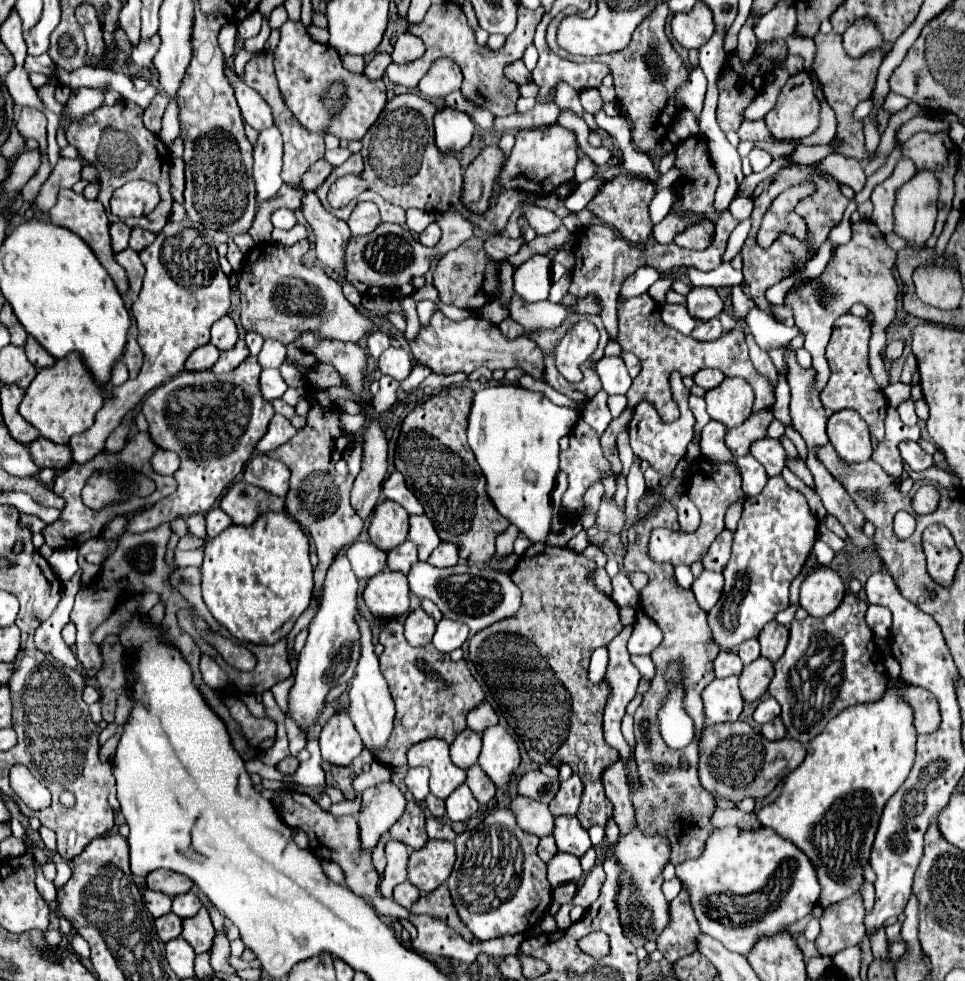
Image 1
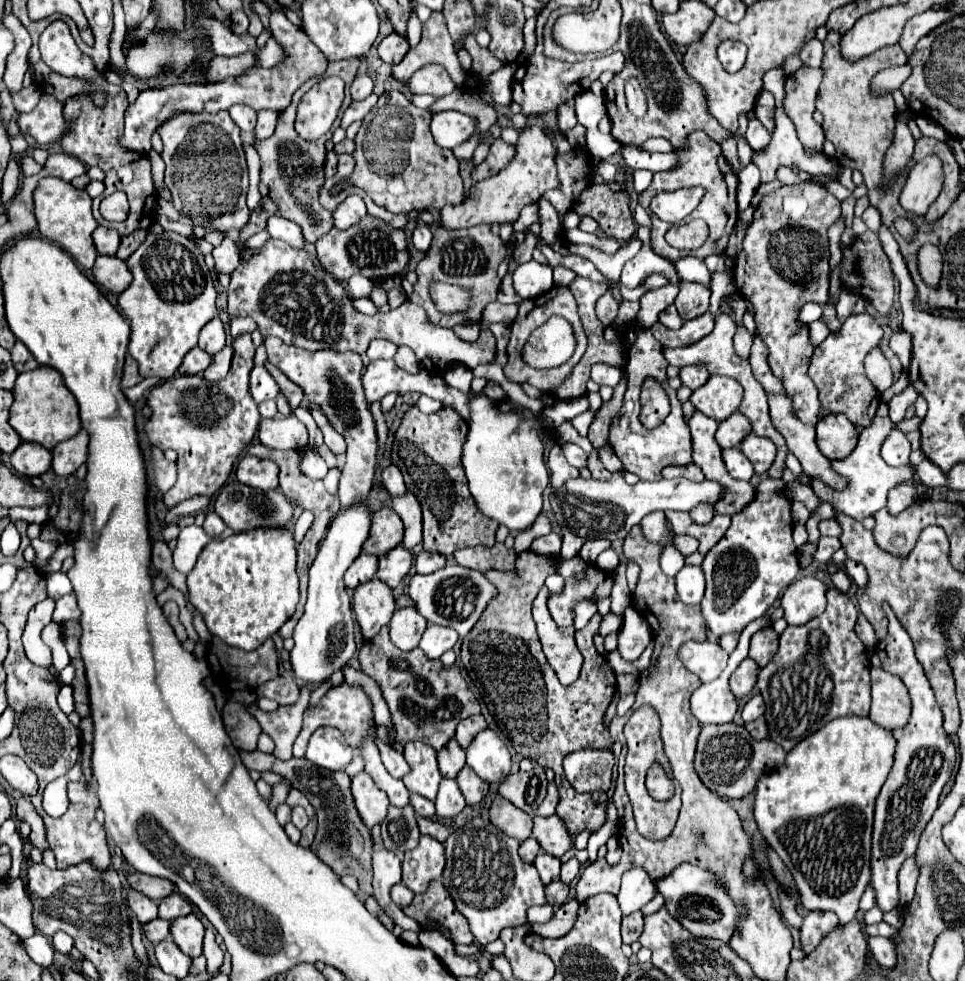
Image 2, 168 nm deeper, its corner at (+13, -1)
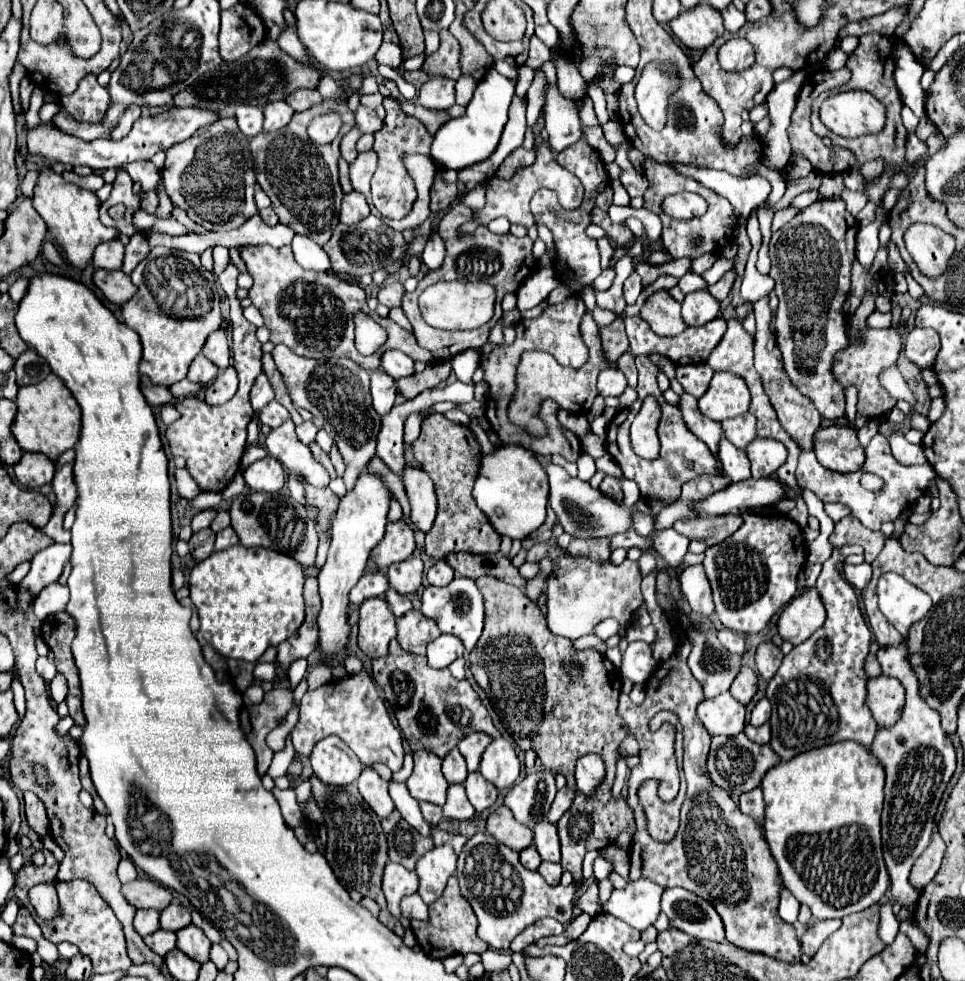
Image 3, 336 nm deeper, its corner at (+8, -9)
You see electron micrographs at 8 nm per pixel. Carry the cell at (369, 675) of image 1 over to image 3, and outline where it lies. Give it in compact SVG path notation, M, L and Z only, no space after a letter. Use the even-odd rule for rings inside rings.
M393 779L389 781L389 795L395 803L395 809L401 813L401 817L415 827L421 835L429 835L429 823L423 819L421 811L419 811L419 803L411 797L409 789L405 783L395 783Z

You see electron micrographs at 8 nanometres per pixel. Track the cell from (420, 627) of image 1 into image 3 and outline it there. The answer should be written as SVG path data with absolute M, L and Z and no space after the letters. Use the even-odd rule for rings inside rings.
M411 609L403 617L397 619L397 643L407 653L425 655L425 647L429 641L437 639L441 635L435 621L429 617L423 617L421 611Z

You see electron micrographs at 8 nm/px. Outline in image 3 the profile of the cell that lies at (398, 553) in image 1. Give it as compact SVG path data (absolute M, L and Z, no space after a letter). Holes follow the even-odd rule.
M409 557L387 569L389 585L401 595L415 593L421 585L421 577L423 577L423 561L417 557Z

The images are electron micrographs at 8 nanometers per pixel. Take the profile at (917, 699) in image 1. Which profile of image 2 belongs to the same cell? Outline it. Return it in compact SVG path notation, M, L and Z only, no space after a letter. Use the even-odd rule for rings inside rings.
M880 667L870 669L872 677L872 709L870 719L882 729L906 725L910 719L910 697L900 677L886 673Z

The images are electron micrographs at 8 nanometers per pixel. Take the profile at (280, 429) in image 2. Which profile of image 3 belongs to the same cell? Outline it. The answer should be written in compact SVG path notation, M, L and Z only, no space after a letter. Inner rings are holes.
M305 421L303 425L299 425L299 427L295 429L295 433L297 433L297 437L299 437L299 441L301 441L301 443L309 445L309 443L313 443L313 441L315 441L317 427L315 427L315 423L313 423L313 421Z

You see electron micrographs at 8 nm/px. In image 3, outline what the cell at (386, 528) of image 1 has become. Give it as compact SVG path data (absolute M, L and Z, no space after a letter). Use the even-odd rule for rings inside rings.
M395 521L387 523L387 531L383 541L373 549L371 561L379 569L387 569L393 563L405 561L415 549L415 539L413 539L413 529L405 521Z

